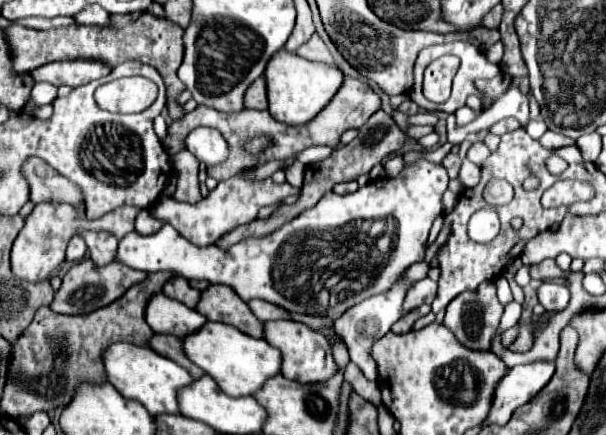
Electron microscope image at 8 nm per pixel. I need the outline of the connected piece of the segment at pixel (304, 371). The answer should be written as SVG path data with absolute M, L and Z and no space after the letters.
M277 320L271 324L265 324L265 340L275 346L277 350L281 350L283 354L283 368L281 374L287 376L289 380L299 380L299 382L327 382L329 378L333 378L339 370L333 354L331 354L331 342L327 336L323 336L321 332L311 330L309 326L305 326L303 322L295 322L295 320Z

